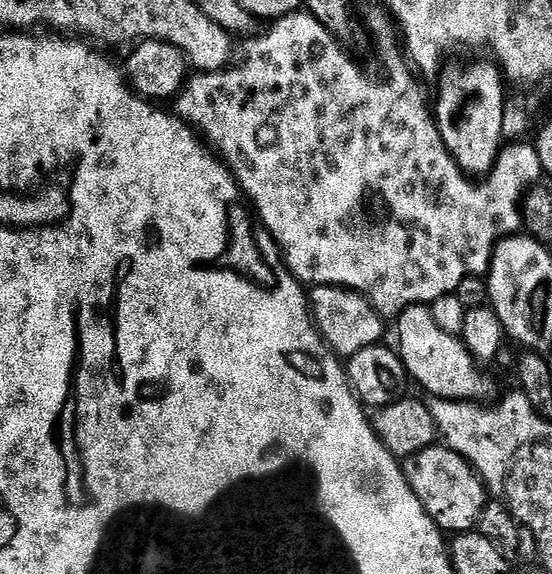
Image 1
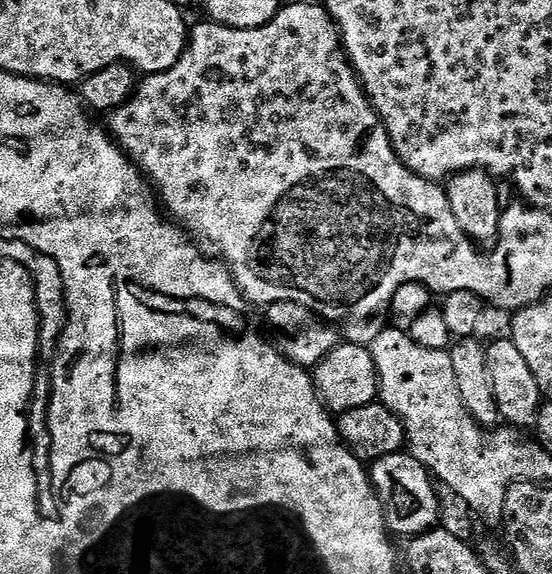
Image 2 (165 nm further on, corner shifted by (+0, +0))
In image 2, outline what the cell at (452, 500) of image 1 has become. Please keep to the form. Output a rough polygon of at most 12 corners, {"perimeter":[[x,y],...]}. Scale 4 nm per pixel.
{"perimeter":[[411,452],[371,461],[389,533],[441,523],[437,481]]}

